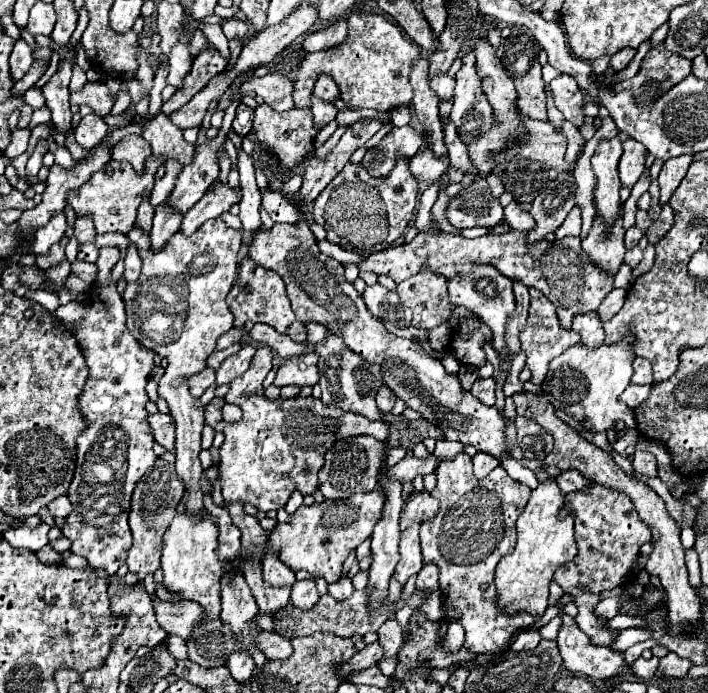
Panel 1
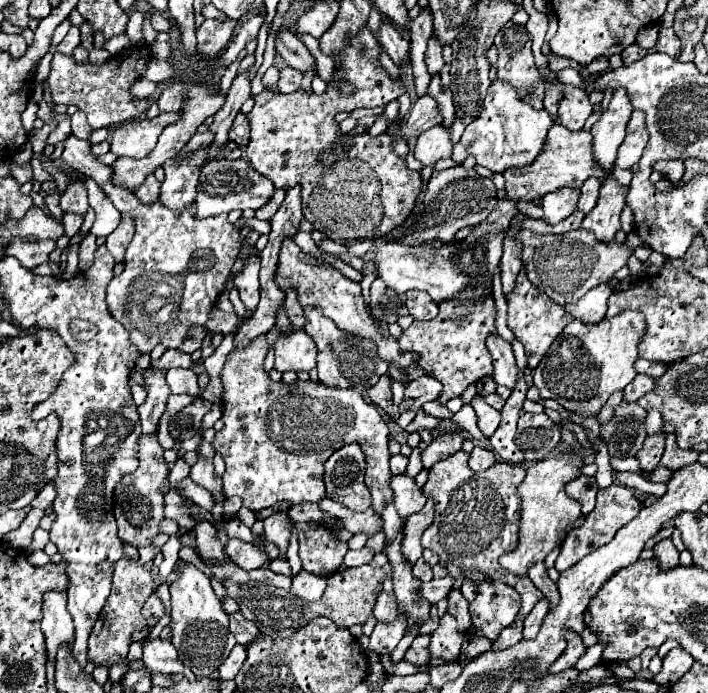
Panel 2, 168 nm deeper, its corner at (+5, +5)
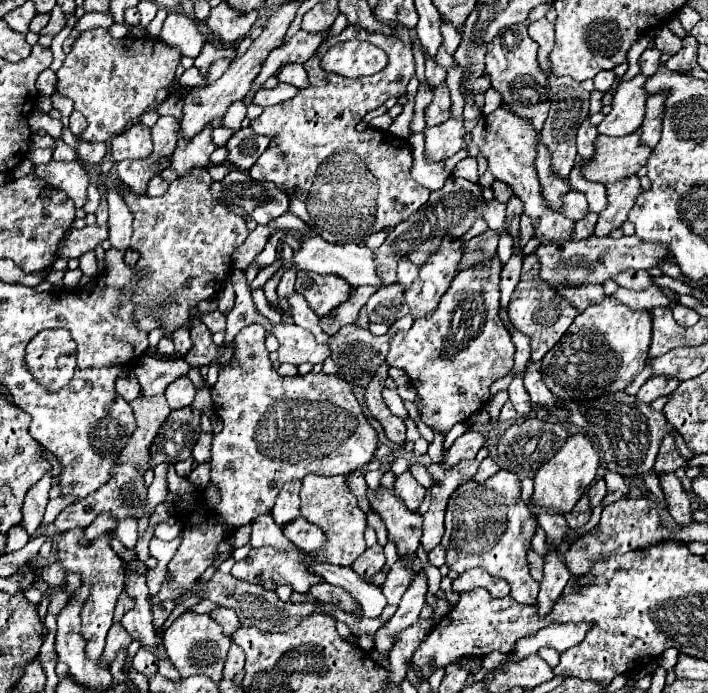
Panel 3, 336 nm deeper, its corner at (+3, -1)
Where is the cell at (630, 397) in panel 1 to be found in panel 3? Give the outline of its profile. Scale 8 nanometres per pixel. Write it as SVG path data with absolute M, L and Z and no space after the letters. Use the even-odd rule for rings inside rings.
M651 376L651 378L641 386L641 390L637 392L635 398L637 398L639 402L649 404L649 402L661 398L661 396L667 396L667 394L673 392L677 386L679 386L679 380L667 380L665 376Z

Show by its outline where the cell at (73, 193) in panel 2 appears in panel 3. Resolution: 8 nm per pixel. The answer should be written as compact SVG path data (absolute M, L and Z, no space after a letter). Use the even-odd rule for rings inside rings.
M49 162L47 166L37 166L35 174L39 180L63 190L75 202L75 208L85 206L89 176L79 162Z

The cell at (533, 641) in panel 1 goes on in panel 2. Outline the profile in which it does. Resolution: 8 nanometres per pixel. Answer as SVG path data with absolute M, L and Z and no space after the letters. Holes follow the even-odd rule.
M543 598L543 600L525 616L525 622L523 622L523 624L525 624L525 630L523 630L523 636L525 636L525 638L535 638L535 636L537 636L539 626L541 626L547 610L549 610L549 602L545 602L545 598Z

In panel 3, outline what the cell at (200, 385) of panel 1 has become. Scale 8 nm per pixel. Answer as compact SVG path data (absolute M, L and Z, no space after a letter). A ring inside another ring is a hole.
M181 376L179 380L175 380L167 390L165 390L165 398L169 402L169 406L173 410L183 408L183 406L191 406L193 398L195 398L195 386L191 384L191 380L187 376Z

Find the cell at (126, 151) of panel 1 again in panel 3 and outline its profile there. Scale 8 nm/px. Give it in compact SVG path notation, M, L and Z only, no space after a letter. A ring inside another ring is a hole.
M133 124L129 130L117 134L111 144L111 154L115 162L121 160L145 160L153 152L151 130L143 124Z

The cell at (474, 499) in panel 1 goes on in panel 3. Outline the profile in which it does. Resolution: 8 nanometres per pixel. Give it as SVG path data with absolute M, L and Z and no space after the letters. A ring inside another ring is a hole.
M499 470L495 476L491 476L487 482L479 484L475 480L467 480L451 494L451 500L445 510L445 534L441 538L441 546L445 548L445 564L449 570L465 572L469 568L483 568L491 576L499 576L509 582L510 596L521 604L537 604L537 592L539 584L531 580L529 574L529 562L527 562L527 550L531 548L531 538L535 534L537 522L535 516L531 516L531 510L521 500L521 480L515 472Z

